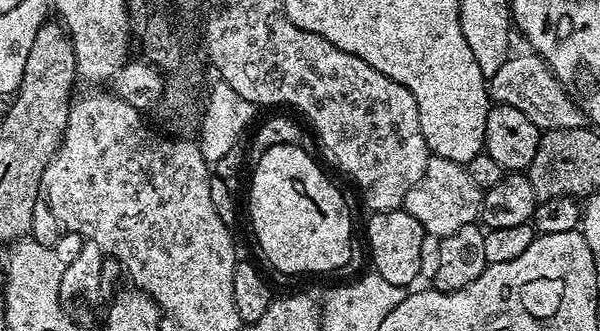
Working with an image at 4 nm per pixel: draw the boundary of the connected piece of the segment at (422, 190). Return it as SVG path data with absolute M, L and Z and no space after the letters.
M438 157L428 158L425 173L409 193L405 193L402 210L408 211L423 226L424 232L440 239L457 233L465 225L475 223L479 218L479 206L483 191L469 177L466 166Z

